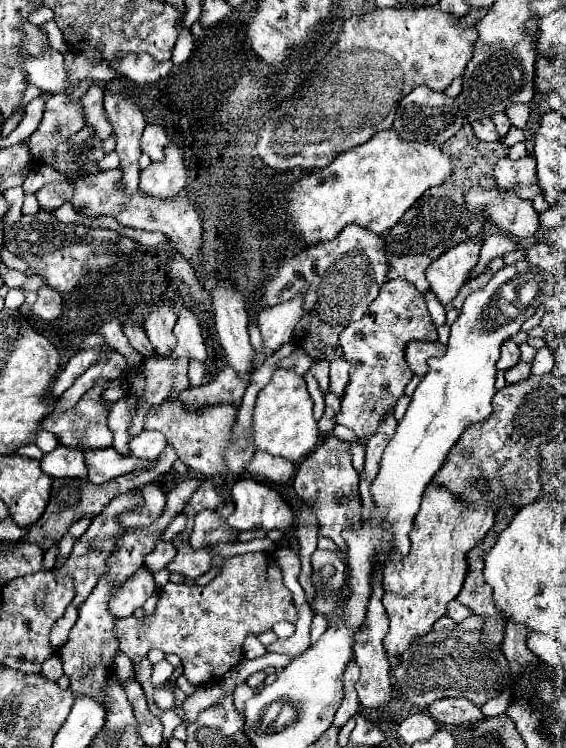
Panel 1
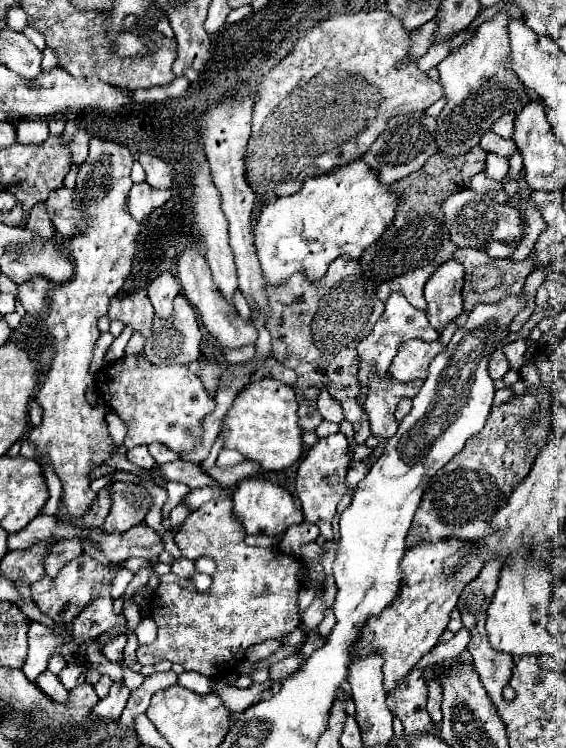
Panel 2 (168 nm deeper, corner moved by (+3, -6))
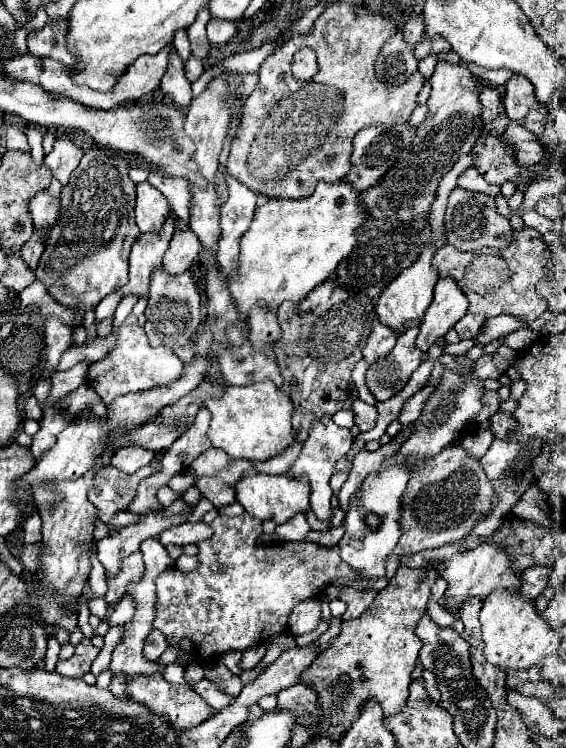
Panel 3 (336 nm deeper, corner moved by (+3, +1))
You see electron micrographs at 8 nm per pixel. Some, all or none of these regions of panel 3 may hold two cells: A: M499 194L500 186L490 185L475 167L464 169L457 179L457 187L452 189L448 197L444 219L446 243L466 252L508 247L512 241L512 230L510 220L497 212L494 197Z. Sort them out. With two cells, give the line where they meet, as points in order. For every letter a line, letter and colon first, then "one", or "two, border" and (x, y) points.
A: two, border (457, 187), (465, 188), (472, 192), (481, 192), (493, 198)

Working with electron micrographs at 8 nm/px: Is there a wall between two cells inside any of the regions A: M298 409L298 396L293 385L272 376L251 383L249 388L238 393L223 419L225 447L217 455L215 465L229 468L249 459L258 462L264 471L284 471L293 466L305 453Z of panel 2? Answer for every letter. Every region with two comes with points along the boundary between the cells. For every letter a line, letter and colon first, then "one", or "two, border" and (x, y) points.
A: two, border (223, 447), (237, 449), (246, 458)

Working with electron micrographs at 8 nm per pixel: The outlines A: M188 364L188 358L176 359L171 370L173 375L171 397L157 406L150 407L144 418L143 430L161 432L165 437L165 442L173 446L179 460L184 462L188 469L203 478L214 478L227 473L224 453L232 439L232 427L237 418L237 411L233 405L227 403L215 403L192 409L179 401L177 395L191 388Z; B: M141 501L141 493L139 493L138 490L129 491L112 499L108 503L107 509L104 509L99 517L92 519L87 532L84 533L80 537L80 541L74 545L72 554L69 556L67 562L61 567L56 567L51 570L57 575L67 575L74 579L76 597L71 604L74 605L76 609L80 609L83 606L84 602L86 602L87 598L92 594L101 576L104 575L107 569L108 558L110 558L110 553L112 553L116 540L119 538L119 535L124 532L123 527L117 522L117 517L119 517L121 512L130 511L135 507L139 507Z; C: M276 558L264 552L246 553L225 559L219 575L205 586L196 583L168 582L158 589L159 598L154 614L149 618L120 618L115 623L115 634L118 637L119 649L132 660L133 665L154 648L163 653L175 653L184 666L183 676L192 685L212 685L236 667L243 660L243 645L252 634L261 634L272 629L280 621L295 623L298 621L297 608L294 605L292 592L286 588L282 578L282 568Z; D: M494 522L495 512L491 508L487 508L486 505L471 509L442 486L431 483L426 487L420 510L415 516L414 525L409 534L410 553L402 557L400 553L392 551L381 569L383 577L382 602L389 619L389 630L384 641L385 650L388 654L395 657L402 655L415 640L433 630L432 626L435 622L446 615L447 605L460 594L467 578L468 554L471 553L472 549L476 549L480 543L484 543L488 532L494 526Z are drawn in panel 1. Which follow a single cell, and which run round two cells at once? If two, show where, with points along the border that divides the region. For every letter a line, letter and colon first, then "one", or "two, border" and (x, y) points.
A: one
B: one
C: one
D: one

